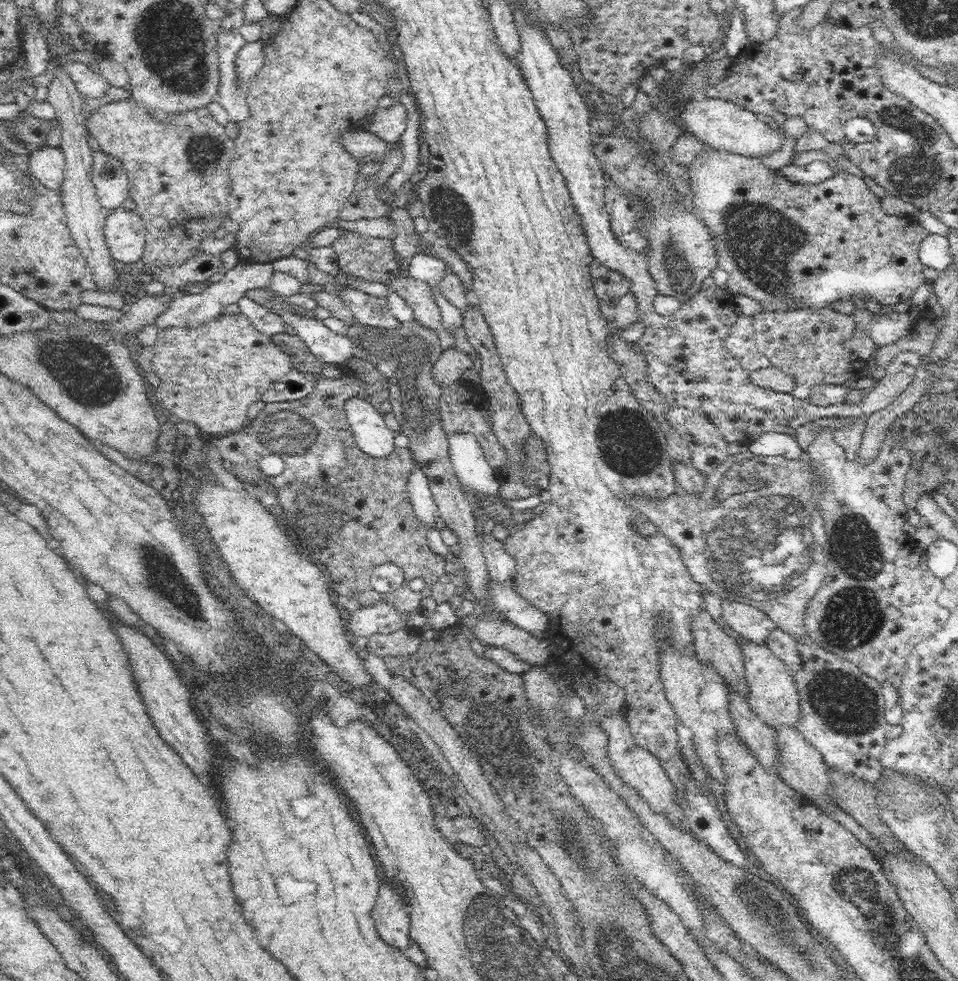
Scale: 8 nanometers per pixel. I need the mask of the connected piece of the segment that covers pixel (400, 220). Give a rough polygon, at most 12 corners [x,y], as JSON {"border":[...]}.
{"border":[[395,208],[392,236],[396,257],[422,254],[422,235],[414,229],[408,209]]}

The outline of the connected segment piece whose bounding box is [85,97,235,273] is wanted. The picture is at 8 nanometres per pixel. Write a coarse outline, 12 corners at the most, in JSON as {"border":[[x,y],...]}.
{"border":[[207,106],[85,120],[128,177],[150,273],[229,216],[235,141]]}

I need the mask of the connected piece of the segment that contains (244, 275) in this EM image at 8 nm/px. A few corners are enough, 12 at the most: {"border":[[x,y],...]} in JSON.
{"border":[[242,261],[203,291],[177,293],[159,331],[198,328],[248,290],[268,287],[271,263]]}

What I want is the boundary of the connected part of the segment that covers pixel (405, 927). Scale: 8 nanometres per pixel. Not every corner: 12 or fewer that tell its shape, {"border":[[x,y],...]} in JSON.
{"border":[[380,886],[372,916],[380,938],[405,952],[410,912],[396,886]]}

